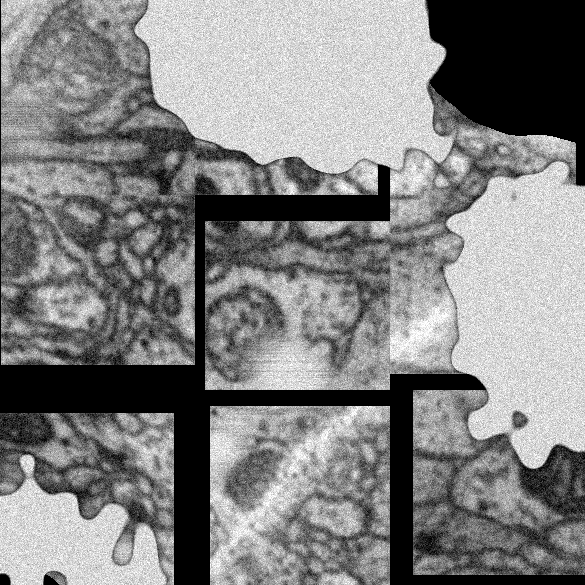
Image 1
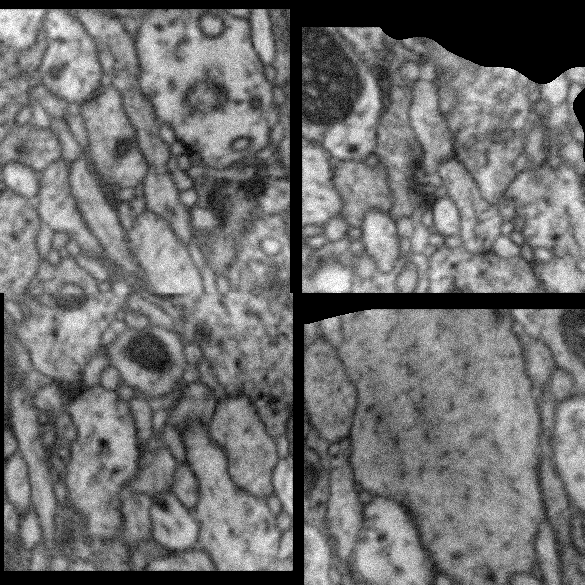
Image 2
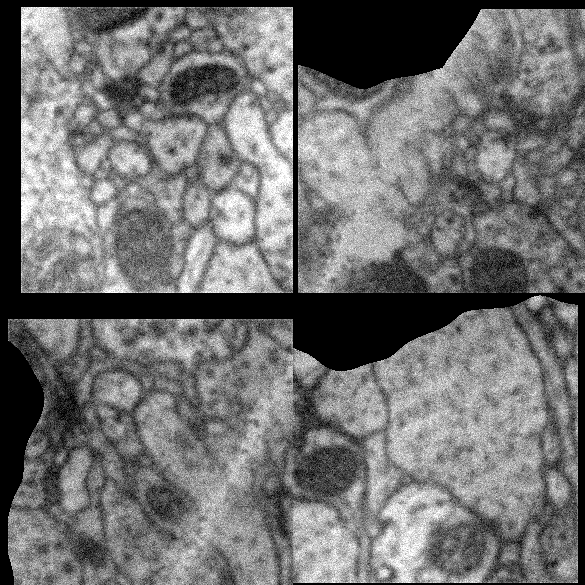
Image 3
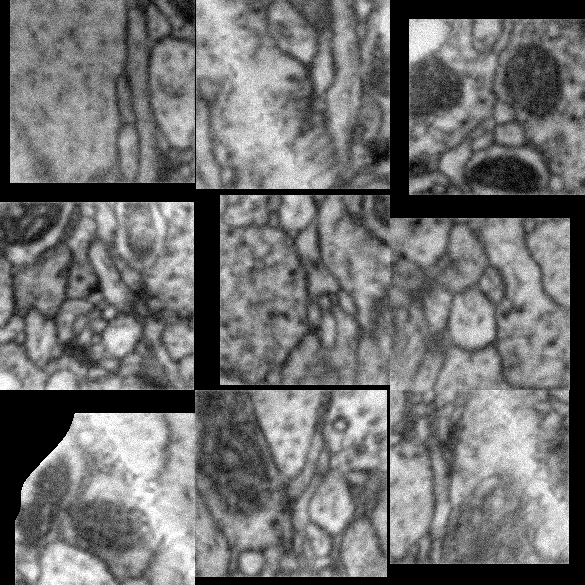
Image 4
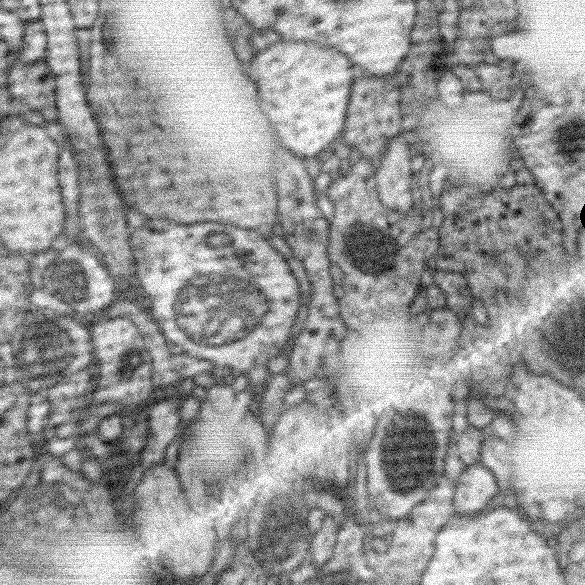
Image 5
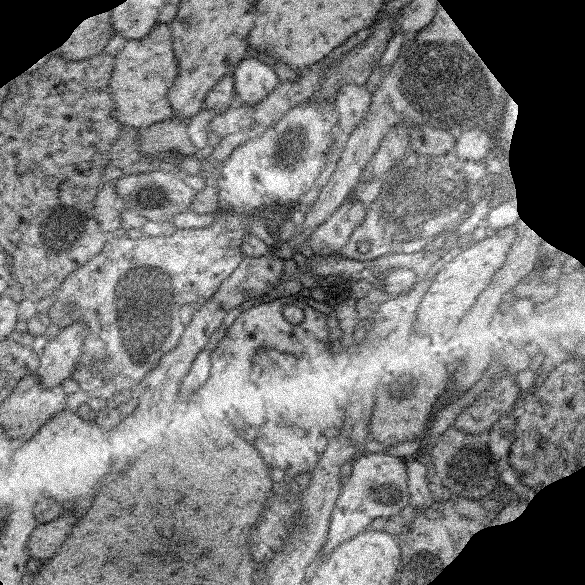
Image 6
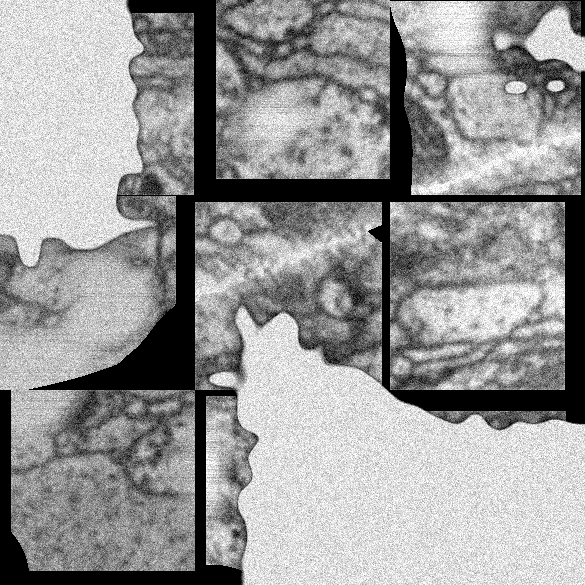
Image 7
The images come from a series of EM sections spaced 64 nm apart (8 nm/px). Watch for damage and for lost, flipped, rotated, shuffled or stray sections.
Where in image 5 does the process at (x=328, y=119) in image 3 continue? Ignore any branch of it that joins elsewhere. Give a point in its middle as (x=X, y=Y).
(x=305, y=87)

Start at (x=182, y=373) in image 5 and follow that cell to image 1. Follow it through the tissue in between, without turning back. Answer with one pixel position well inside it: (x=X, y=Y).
(x=209, y=248)

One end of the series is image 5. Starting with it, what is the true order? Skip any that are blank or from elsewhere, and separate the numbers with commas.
5, 1, 6, 2, 7, 4, 3

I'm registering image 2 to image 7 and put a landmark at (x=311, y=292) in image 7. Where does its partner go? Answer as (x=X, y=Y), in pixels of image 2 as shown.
(x=77, y=561)

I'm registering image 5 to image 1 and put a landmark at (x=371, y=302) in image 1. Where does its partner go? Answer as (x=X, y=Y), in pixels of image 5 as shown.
(x=153, y=210)

